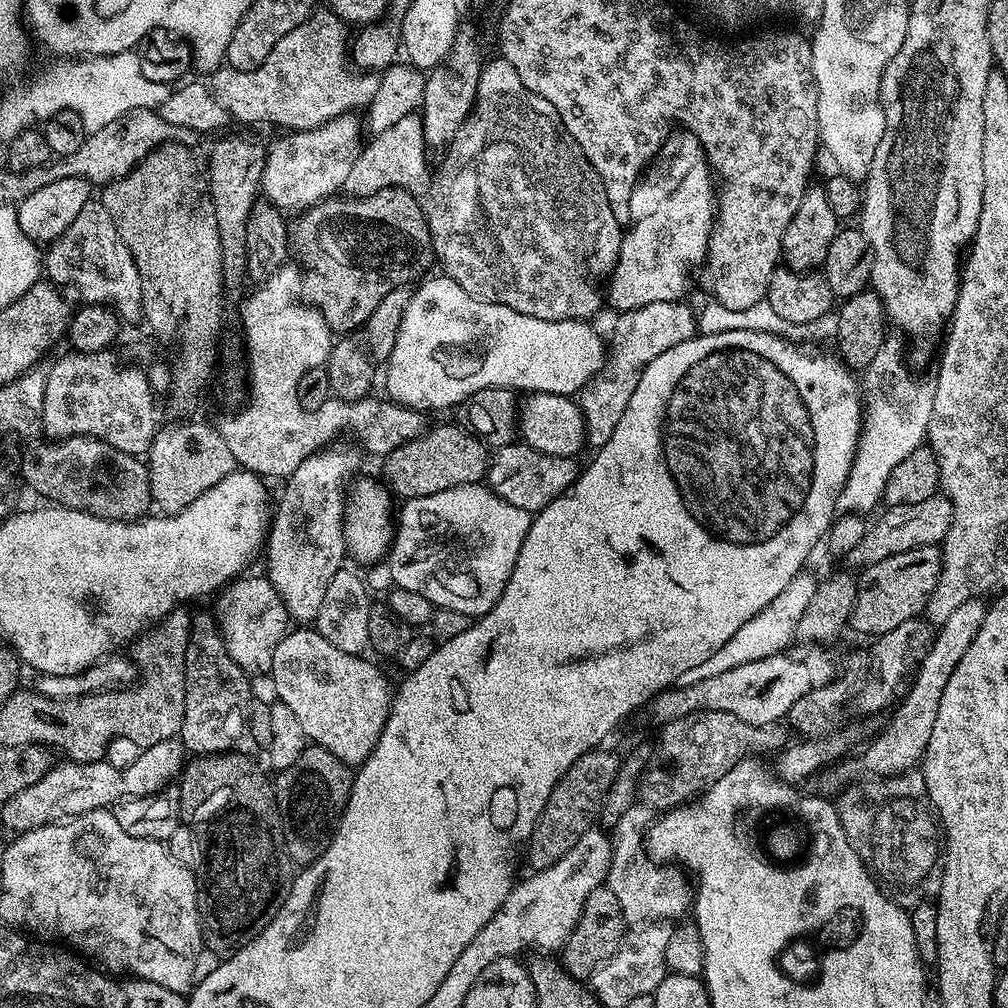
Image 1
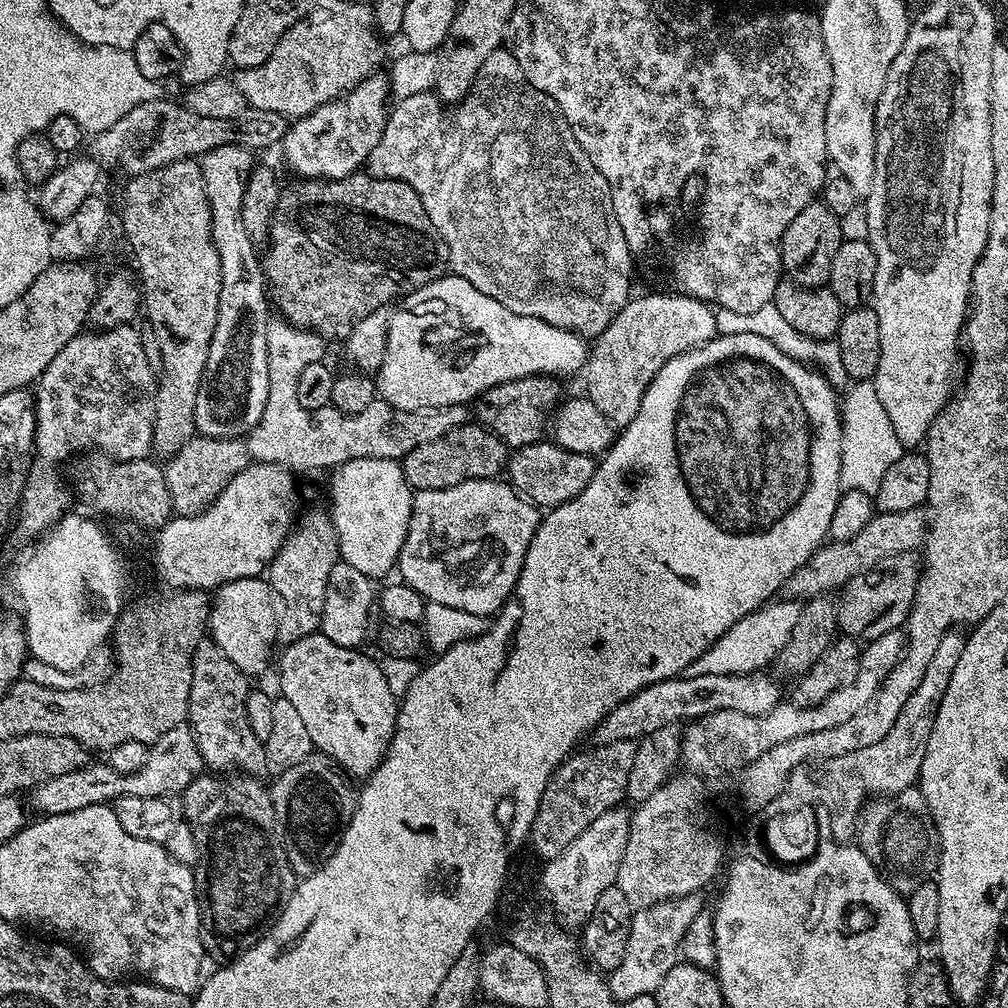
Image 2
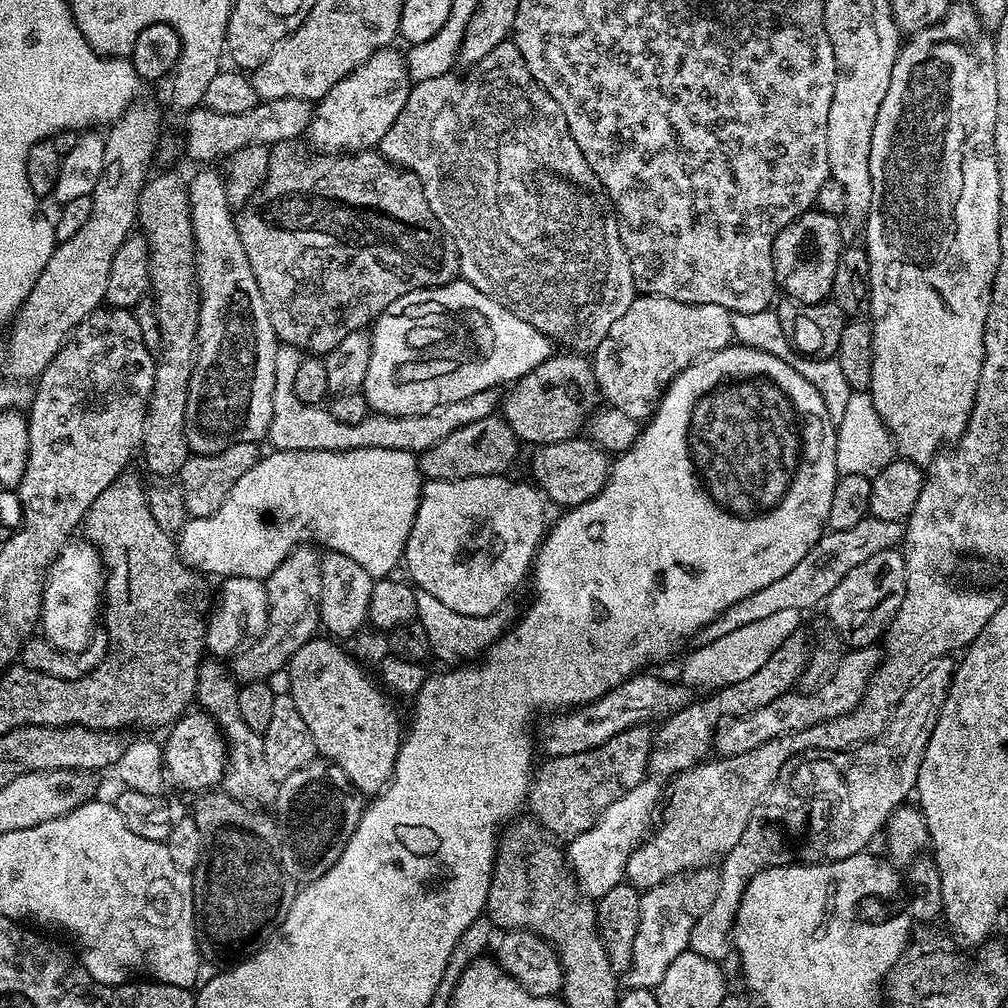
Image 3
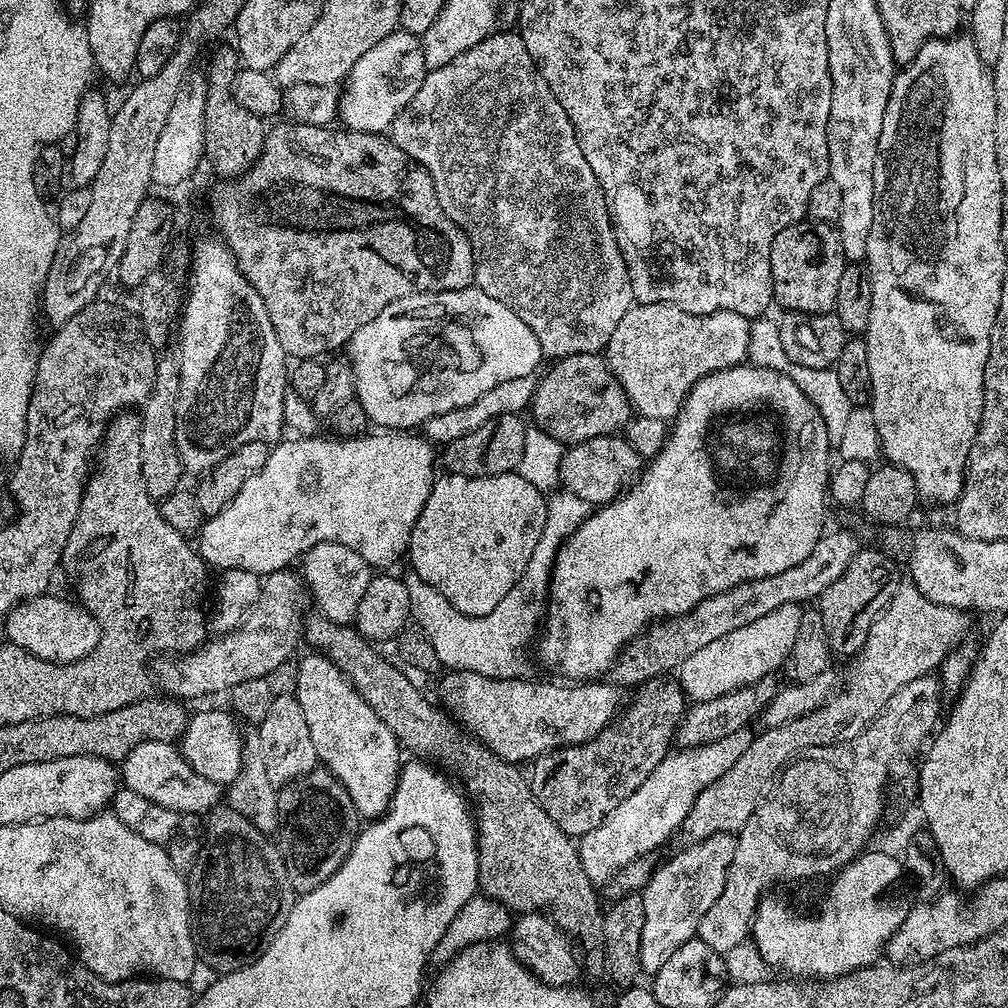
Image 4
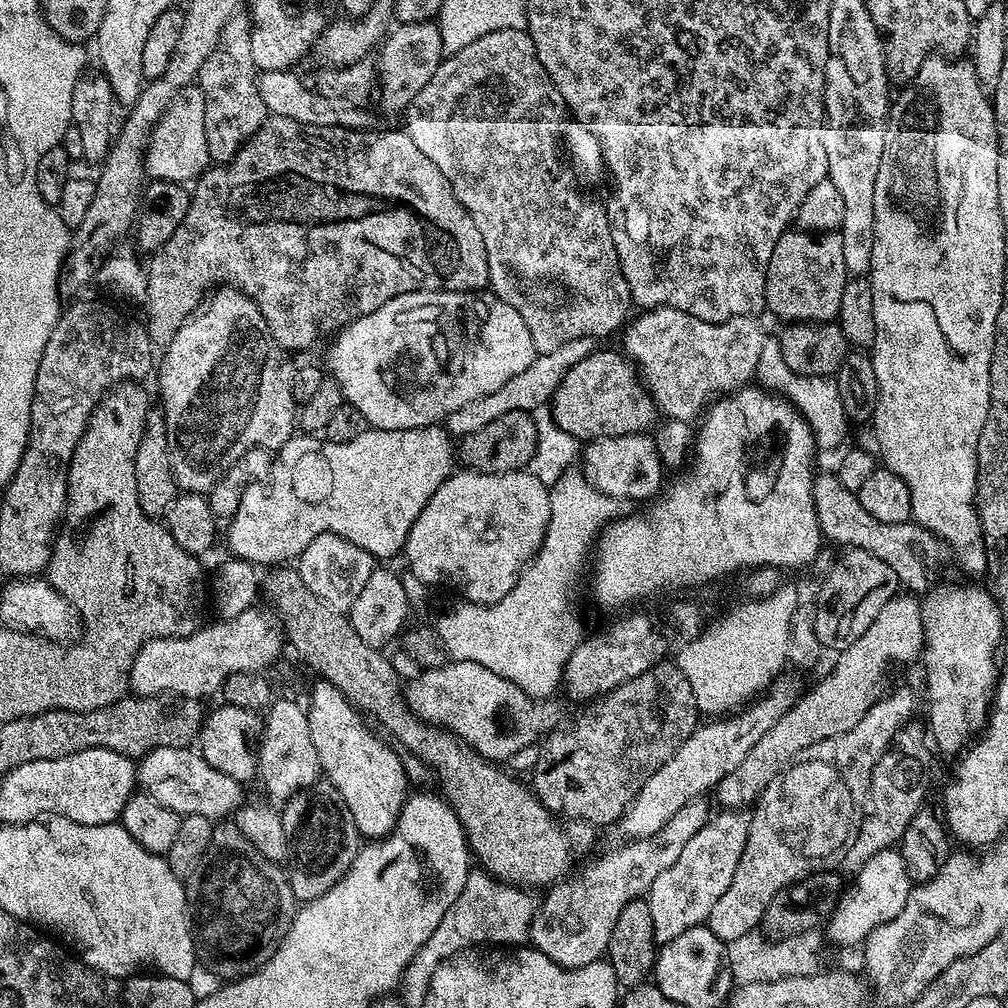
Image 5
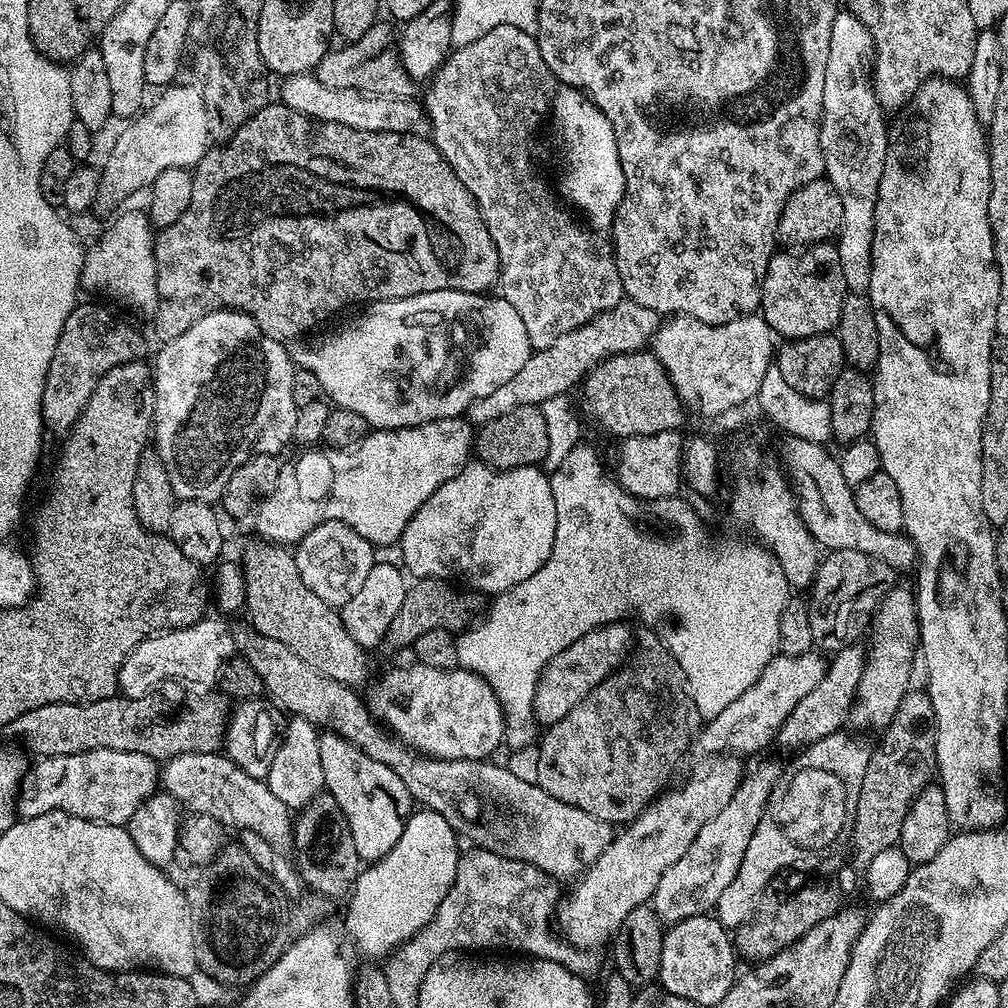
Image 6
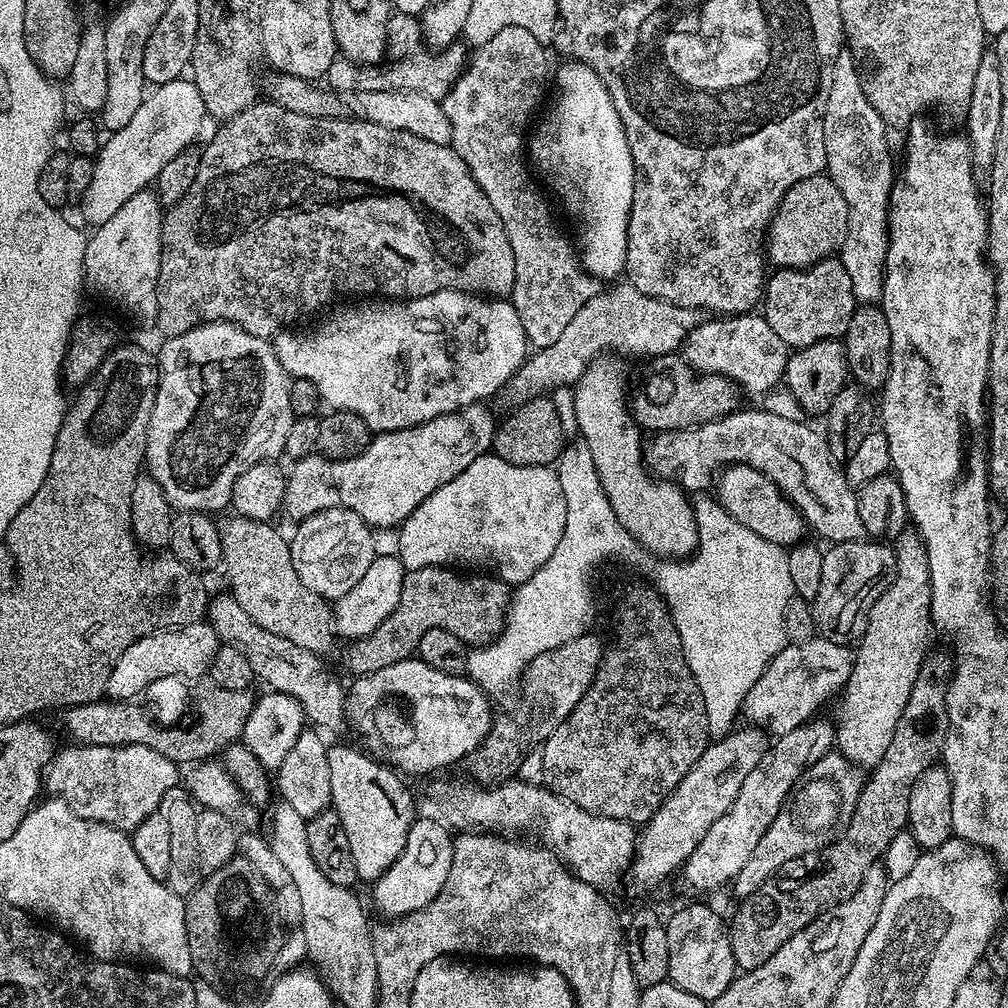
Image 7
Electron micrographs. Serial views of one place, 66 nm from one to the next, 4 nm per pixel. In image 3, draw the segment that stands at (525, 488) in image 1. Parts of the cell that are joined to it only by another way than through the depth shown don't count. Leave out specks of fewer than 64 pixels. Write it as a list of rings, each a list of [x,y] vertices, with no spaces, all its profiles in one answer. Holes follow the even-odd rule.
[[[586,438],[559,440],[537,447],[535,452],[531,479],[551,503],[553,500],[554,503],[561,504],[561,509],[577,508],[582,502],[597,496],[608,485],[609,453]]]

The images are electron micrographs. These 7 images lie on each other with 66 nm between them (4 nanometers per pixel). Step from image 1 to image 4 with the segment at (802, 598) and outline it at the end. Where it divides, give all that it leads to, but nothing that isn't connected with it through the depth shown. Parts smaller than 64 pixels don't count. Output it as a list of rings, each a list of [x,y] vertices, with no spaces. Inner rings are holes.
[[[798,604],[778,606],[778,610],[766,614],[764,618],[718,638],[718,642],[710,642],[710,646],[698,650],[698,654],[690,654],[690,658],[686,658],[678,669],[678,683],[684,689],[685,697],[692,702],[718,698],[730,690],[773,675],[777,671],[775,668],[783,664],[785,667],[792,654],[794,638],[798,638],[801,611]]]

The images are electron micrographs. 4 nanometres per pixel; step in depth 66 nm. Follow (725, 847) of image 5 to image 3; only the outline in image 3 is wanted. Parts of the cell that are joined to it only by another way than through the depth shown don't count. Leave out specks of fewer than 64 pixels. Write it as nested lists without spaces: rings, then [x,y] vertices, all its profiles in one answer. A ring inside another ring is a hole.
[[[705,866],[678,876],[671,876],[658,886],[649,888],[640,898],[640,921],[638,934],[634,937],[634,958],[632,967],[623,973],[622,984],[625,989],[646,988],[654,990],[658,982],[662,982],[662,974],[666,974],[670,962],[678,958],[678,954],[689,951],[690,930],[694,930],[694,922],[702,918],[702,913],[708,909],[710,902],[714,902],[714,894],[718,894],[720,873],[715,867]]]

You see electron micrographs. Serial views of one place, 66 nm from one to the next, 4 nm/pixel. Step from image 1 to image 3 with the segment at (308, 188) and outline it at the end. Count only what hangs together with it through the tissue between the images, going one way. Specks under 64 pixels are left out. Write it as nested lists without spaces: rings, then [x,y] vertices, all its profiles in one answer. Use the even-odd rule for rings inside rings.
[[[395,47],[379,48],[377,52],[362,66],[358,66],[346,78],[329,90],[315,105],[312,120],[306,131],[306,139],[313,144],[320,154],[351,154],[372,150],[379,145],[380,140],[394,126],[398,114],[402,114],[402,106],[406,106],[406,98],[410,91],[410,77],[405,57],[395,52]]]

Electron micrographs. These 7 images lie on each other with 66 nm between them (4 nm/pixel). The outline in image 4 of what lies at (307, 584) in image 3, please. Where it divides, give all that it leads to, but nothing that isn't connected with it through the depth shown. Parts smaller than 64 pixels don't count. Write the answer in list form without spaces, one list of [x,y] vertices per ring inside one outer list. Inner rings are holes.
[[[292,570],[269,572],[263,577],[256,604],[235,629],[217,635],[212,638],[214,640],[209,639],[194,651],[183,653],[179,659],[157,659],[154,664],[155,683],[157,680],[171,697],[188,701],[195,696],[227,693],[238,682],[250,678],[271,677],[271,672],[278,671],[292,655],[297,655],[296,647],[302,644],[302,633],[306,628],[304,596],[306,600],[306,585],[297,573],[295,576]]]

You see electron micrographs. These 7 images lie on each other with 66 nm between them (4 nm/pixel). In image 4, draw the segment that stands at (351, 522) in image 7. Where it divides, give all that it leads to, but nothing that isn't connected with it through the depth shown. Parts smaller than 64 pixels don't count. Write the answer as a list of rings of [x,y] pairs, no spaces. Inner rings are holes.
[[[325,540],[315,544],[302,557],[302,579],[310,591],[310,596],[316,599],[319,615],[335,624],[351,625],[356,619],[358,602],[362,602],[362,594],[366,594],[366,586],[372,580],[373,569],[362,558],[362,554],[354,554],[350,546],[342,546],[338,542]]]

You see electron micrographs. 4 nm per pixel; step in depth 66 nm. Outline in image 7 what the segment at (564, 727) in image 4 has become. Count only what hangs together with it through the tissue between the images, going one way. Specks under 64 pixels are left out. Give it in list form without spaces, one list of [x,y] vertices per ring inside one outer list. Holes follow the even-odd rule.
[[[418,658],[394,662],[394,666],[382,666],[382,670],[367,672],[351,682],[353,684],[347,685],[344,698],[347,723],[352,723],[353,730],[360,735],[359,743],[375,759],[404,774],[410,772],[414,776],[424,776],[427,772],[436,772],[439,768],[458,763],[463,756],[464,759],[471,757],[473,750],[492,728],[494,711],[488,705],[489,697],[480,685],[468,679],[467,675],[442,674],[442,670],[434,670],[434,666],[426,666],[426,662]]]

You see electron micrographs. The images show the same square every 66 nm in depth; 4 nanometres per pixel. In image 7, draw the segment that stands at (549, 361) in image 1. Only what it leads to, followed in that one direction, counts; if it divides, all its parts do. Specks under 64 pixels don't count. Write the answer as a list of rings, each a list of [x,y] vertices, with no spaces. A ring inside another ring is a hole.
[[[439,292],[429,296],[417,296],[415,298],[400,298],[395,302],[380,302],[384,304],[372,304],[376,302],[356,302],[353,308],[344,308],[341,312],[333,314],[329,320],[308,328],[305,332],[292,332],[296,330],[281,330],[276,333],[271,341],[271,346],[276,352],[278,362],[287,370],[289,377],[298,380],[309,380],[318,386],[318,394],[321,401],[329,409],[338,412],[353,412],[366,422],[366,426],[374,434],[393,432],[394,430],[406,430],[419,424],[430,422],[442,414],[450,414],[462,410],[471,404],[487,401],[487,396],[492,396],[501,391],[504,385],[512,379],[512,375],[524,365],[530,352],[530,343],[527,334],[522,328],[522,321],[518,318],[518,311],[504,298],[485,298],[480,294],[471,292]]]

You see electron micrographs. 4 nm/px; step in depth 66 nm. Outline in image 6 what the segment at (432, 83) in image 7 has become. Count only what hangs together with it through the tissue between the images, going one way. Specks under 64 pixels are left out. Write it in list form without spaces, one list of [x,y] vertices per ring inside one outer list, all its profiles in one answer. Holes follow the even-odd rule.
[[[377,20],[362,38],[351,41],[344,48],[331,49],[323,56],[322,62],[314,69],[317,80],[330,89],[358,89],[375,96],[409,96],[416,87],[411,76],[400,63],[397,51],[386,50],[396,38],[396,30],[391,21]]]

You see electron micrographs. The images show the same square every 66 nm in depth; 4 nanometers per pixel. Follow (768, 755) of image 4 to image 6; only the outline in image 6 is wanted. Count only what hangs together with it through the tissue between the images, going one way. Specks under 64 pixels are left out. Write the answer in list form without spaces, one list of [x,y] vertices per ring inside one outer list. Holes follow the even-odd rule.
[[[859,643],[851,644],[831,657],[822,682],[818,682],[818,686],[814,686],[814,690],[810,690],[810,694],[806,694],[806,698],[802,698],[798,706],[794,706],[790,718],[780,727],[775,739],[777,745],[803,750],[808,745],[841,731],[848,724],[848,715],[856,700],[858,682],[862,678],[866,659],[865,649],[860,647]]]

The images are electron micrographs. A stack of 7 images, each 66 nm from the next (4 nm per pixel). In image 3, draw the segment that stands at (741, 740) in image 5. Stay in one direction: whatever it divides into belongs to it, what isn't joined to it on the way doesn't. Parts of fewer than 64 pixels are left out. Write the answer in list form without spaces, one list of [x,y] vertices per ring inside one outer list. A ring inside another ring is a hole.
[[[645,778],[634,790],[622,794],[601,816],[600,821],[590,830],[578,834],[567,845],[566,860],[574,873],[581,892],[592,898],[614,890],[614,886],[625,883],[628,860],[638,845],[644,843],[653,827],[652,815],[657,815],[658,805],[662,800],[662,788],[652,778]],[[657,803],[657,804],[656,804]],[[652,824],[652,825],[651,825]],[[649,827],[649,828],[648,828]]]

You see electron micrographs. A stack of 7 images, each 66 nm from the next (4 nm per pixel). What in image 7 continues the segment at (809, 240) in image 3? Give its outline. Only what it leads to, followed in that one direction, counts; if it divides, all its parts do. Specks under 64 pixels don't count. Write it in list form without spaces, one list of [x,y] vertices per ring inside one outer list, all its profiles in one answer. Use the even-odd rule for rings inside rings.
[[[839,258],[819,260],[809,268],[781,268],[773,273],[766,280],[762,315],[789,349],[843,337],[858,301],[850,286],[850,274],[846,274],[846,266],[842,266]]]

